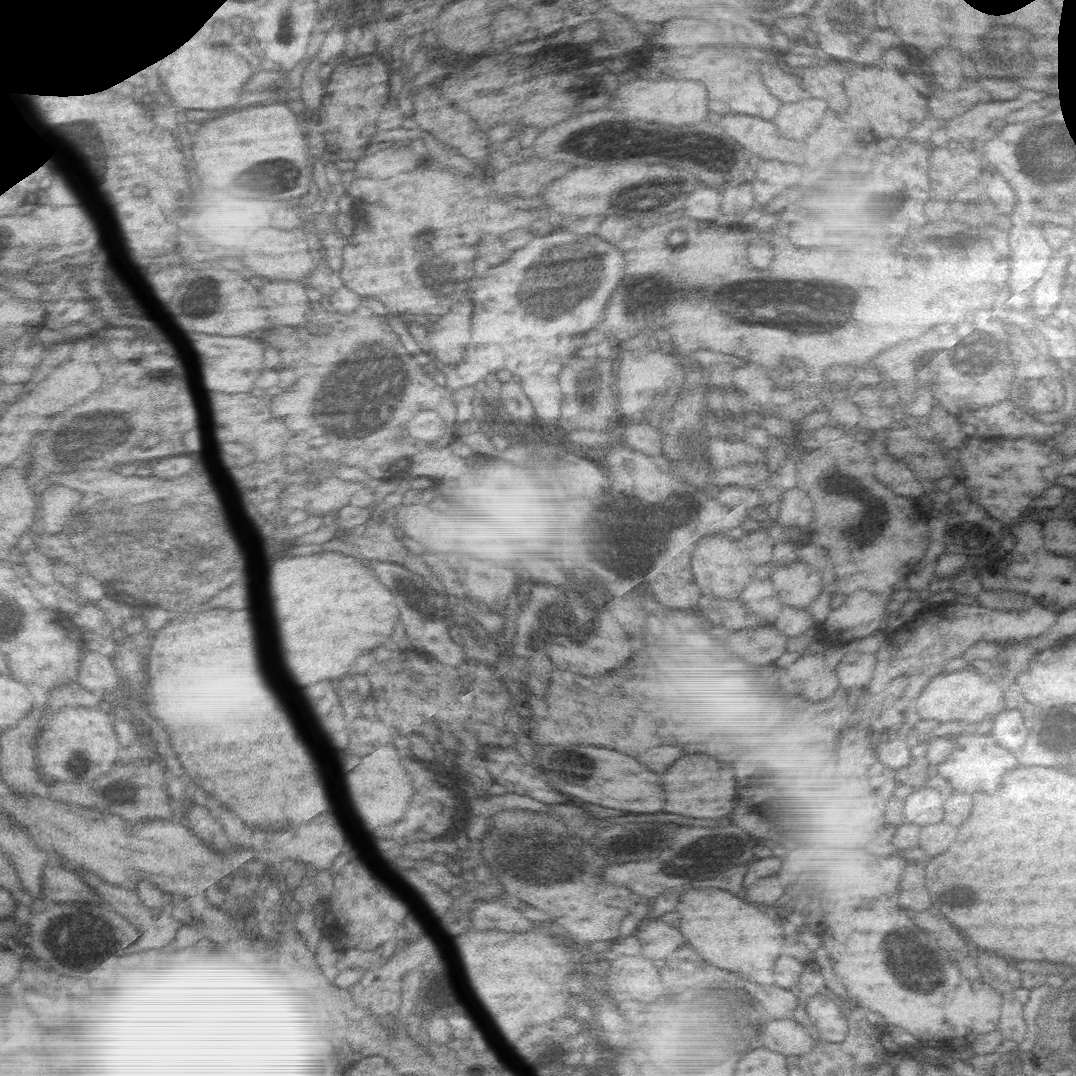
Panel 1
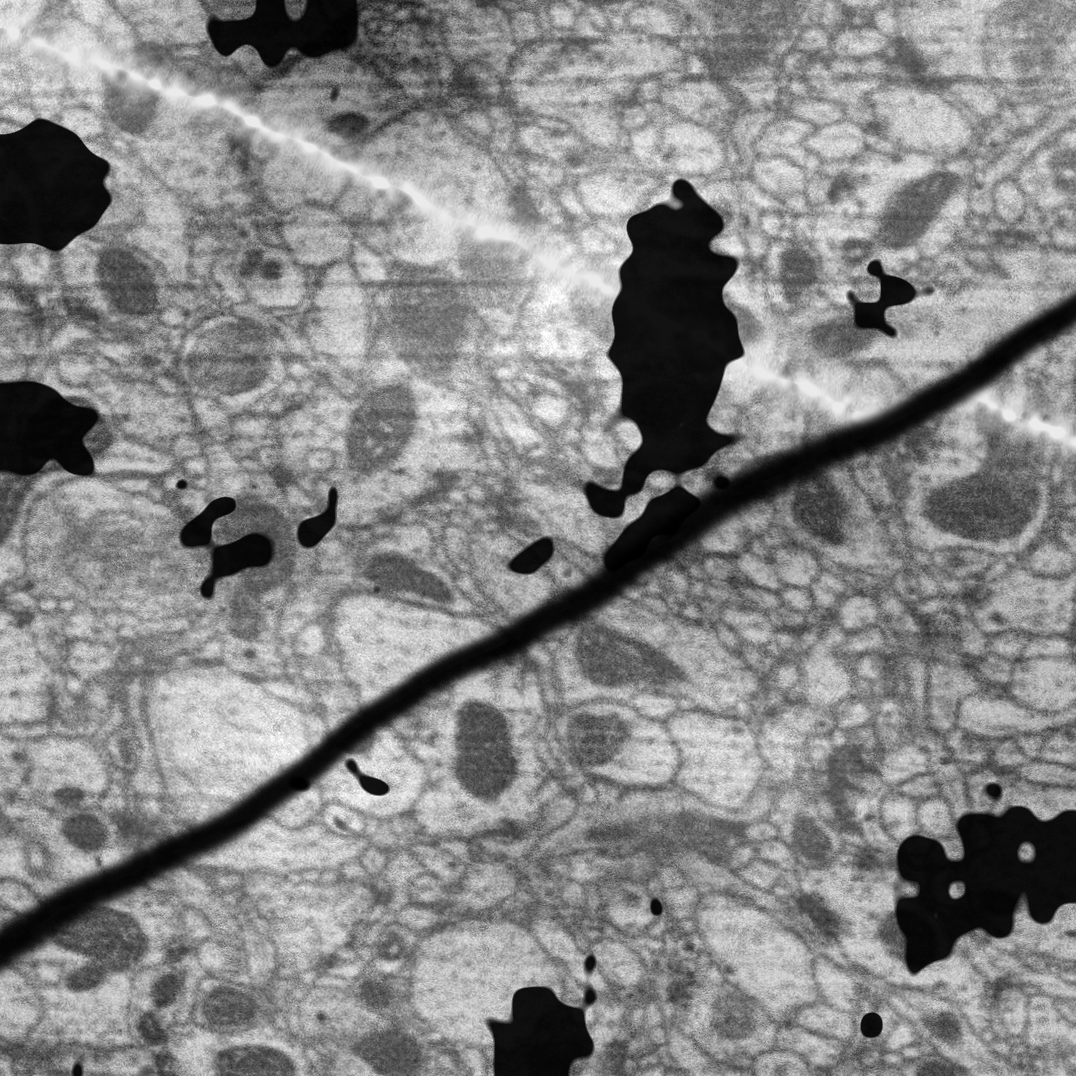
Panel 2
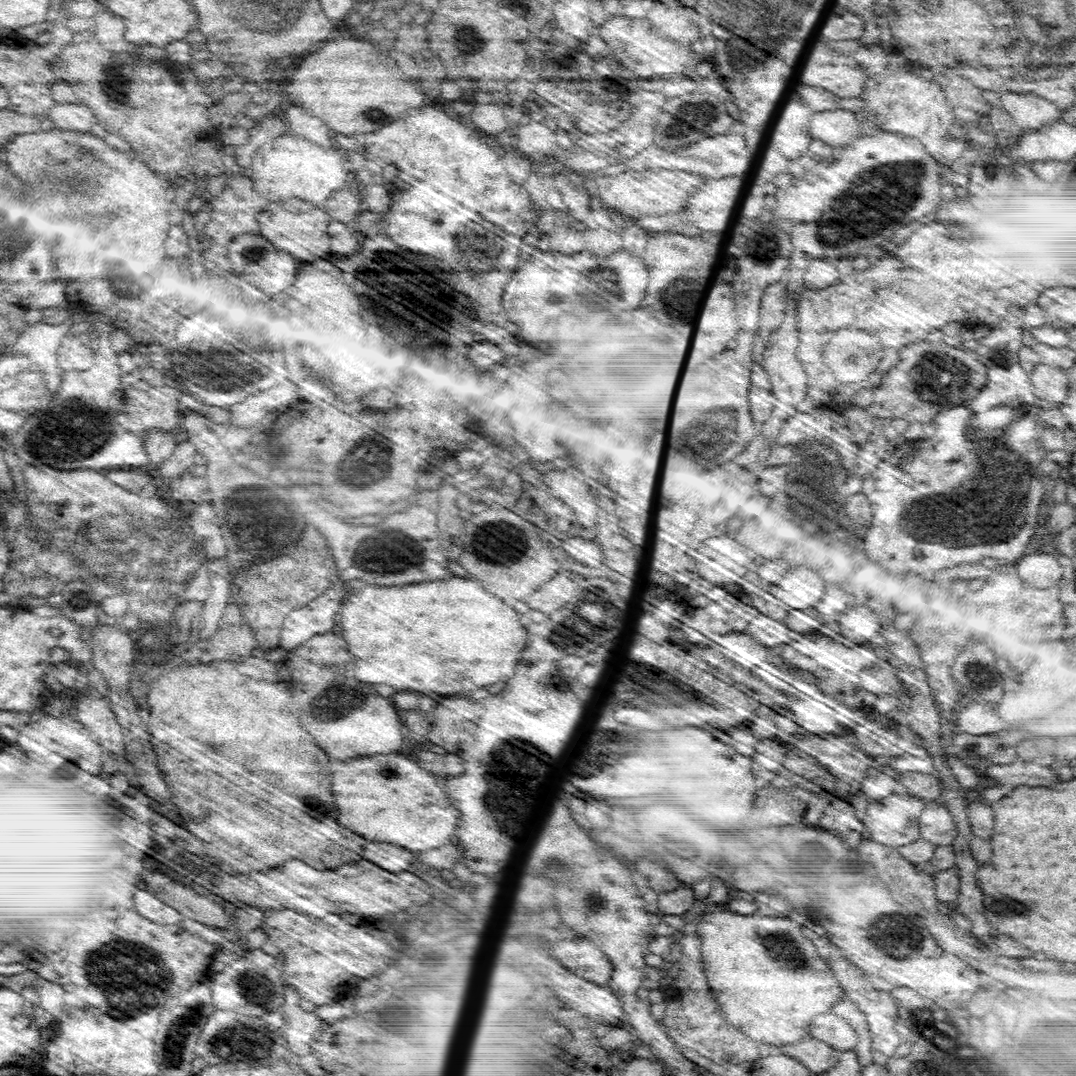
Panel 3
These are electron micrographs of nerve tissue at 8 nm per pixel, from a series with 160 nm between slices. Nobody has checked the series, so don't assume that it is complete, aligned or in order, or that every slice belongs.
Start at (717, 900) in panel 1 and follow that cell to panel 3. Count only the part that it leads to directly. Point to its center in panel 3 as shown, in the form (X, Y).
(770, 980)

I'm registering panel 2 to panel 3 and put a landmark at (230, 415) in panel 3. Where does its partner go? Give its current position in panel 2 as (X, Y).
(229, 421)

